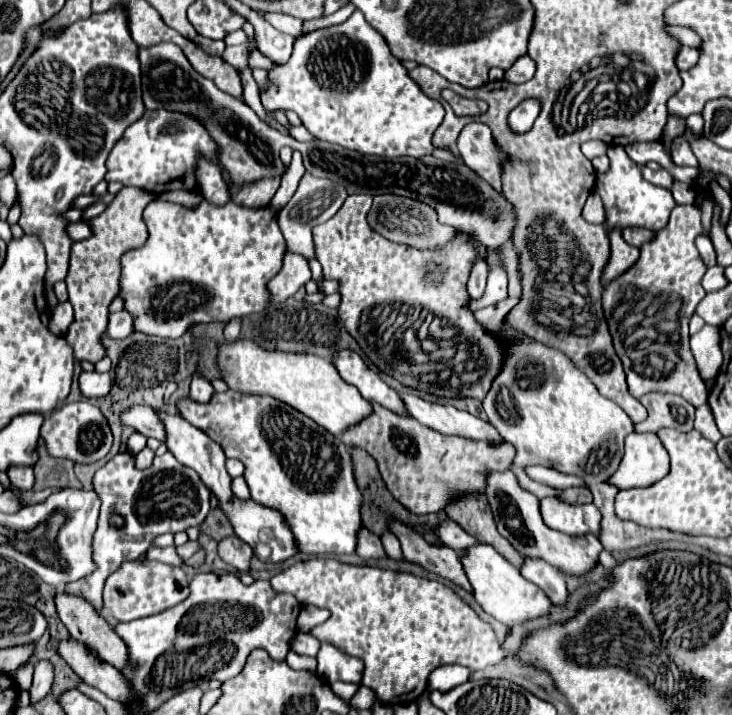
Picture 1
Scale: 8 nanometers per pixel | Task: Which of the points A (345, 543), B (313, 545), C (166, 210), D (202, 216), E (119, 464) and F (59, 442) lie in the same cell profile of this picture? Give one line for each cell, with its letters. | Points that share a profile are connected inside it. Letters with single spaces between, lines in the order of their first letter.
A B
C D
E
F

